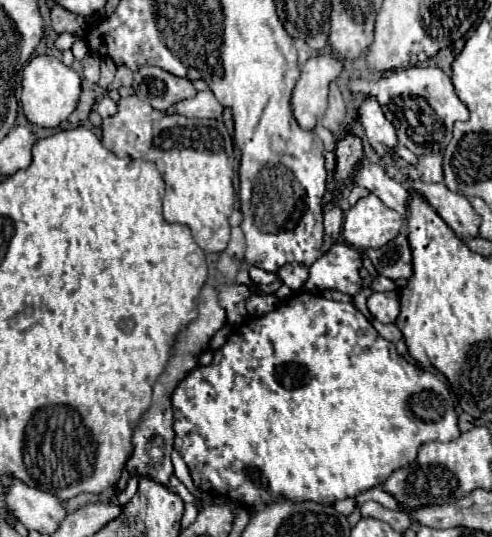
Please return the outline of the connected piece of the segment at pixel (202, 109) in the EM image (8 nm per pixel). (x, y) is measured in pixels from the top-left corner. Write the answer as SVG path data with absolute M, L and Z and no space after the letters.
M210 90L198 92L194 98L182 100L168 110L168 114L182 114L188 118L218 118L222 116L224 106L214 98Z

